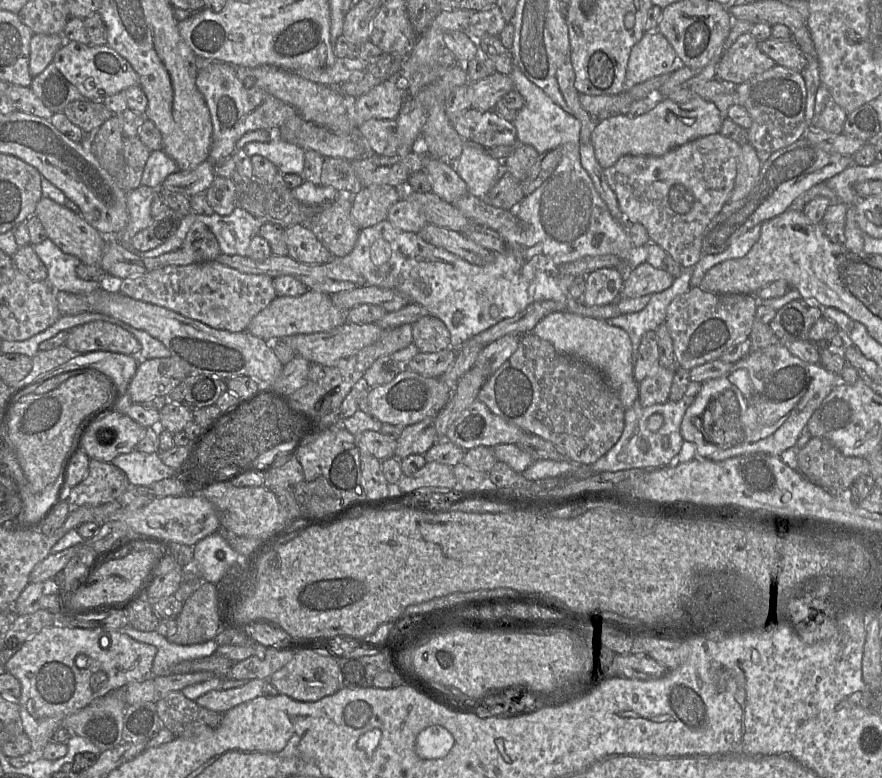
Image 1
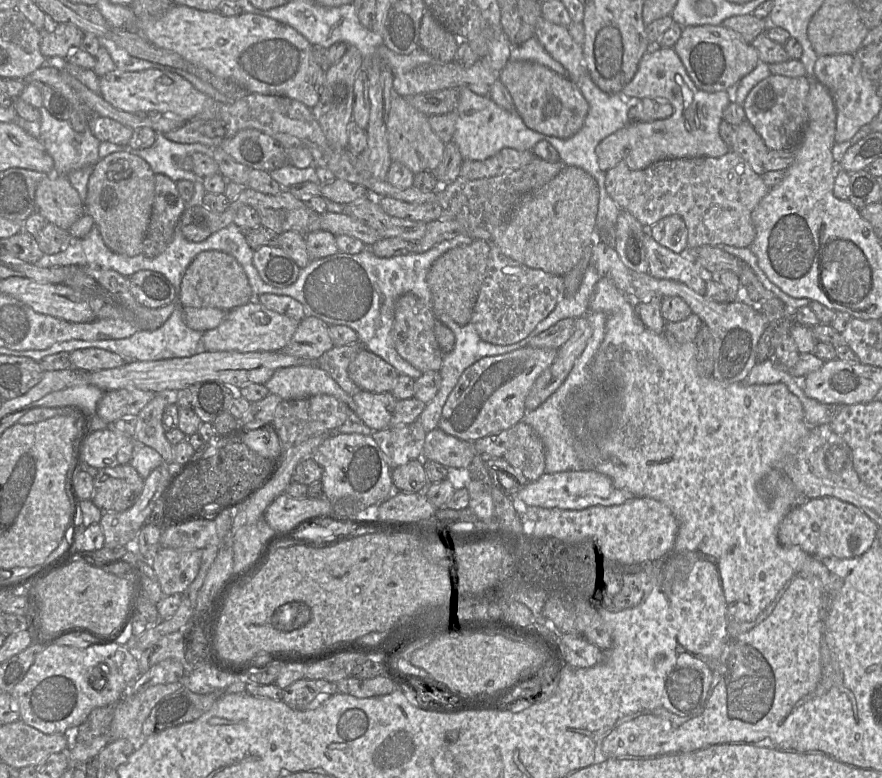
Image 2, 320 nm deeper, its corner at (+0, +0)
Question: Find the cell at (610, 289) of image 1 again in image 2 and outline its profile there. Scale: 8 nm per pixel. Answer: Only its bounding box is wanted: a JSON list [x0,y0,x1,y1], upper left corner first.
[438,345,558,442]

